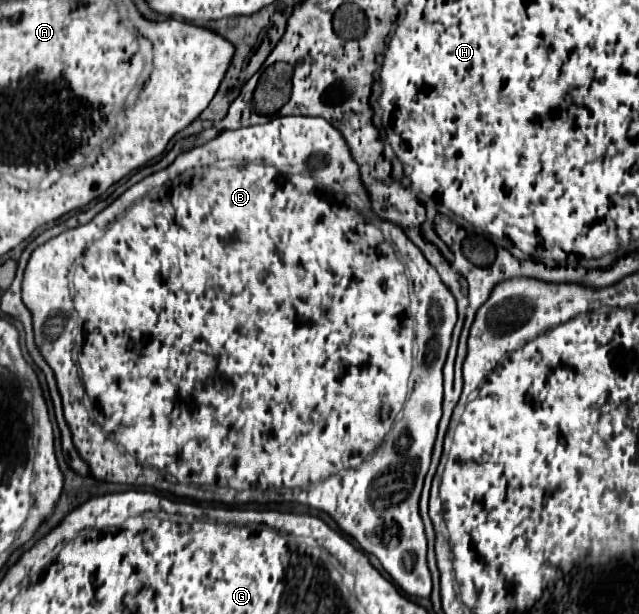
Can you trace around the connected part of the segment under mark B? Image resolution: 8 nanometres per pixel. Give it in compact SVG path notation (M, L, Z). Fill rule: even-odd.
M277 115L277 116L275 116L275 117L274 117L274 118L273 118L273 119L271 119L271 121L269 121L269 123L265 123L265 125L251 125L251 127L241 127L241 129L235 129L235 131L223 131L223 133L221 133L221 135L217 135L217 137L215 137L215 139L211 139L211 141L207 141L207 143L205 143L205 145L199 145L199 147L193 147L193 149L191 149L191 151L185 151L185 153L181 153L181 155L177 155L177 159L175 159L175 161L173 161L173 163L171 163L171 165L169 165L169 167L167 167L167 169L163 169L163 171L157 171L157 173L153 173L153 175L149 175L149 177L145 177L145 179L143 179L143 181L139 181L139 183L135 183L135 185L133 185L133 187L131 187L131 189L127 189L127 191L125 191L125 193L123 193L123 195L121 195L121 197L117 197L117 199L115 199L115 201L113 201L113 203L111 203L111 205L109 205L109 211L117 211L117 215L113 215L113 219L115 219L115 221L113 221L113 223L109 223L109 227L107 227L107 229L105 229L105 235L101 235L101 233L103 233L103 227L105 227L105 223L107 223L107 221L109 221L109 219L105 219L105 209L103 209L103 211L101 211L101 213L97 213L97 215L95 215L95 217L93 217L93 219L91 219L91 221L89 221L89 223L85 223L85 225L79 225L79 227L75 227L75 229L65 229L65 231L63 231L63 233L59 233L59 235L57 235L57 237L51 237L51 239L49 239L49 241L47 241L47 243L43 243L43 245L39 245L39 247L37 247L37 249L35 249L35 251L33 251L33 253L31 253L31 259L29 259L29 263L27 263L27 269L25 269L25 277L23 277L23 303L25 303L25 305L27 305L27 307L29 307L29 311L33 311L33 327L35 327L35 343L37 343L37 347L39 347L39 349L41 349L41 353L43 353L43 357L45 357L45 361L47 361L47 363L49 363L49 365L51 365L51 369L53 369L53 371L55 371L55 377L57 377L57 385L59 385L59 393L61 393L61 399L63 399L63 411L65 411L65 419L67 419L67 423L69 423L69 427L71 427L71 433L73 433L73 443L75 443L75 447L77 447L77 451L79 451L79 453L81 453L81 457L83 457L83 459L85 459L85 461L87 461L87 463L89 463L89 469L91 469L91 475L93 475L93 477L95 477L95 479L103 479L103 481L111 481L111 483L125 483L125 485L151 485L151 487L155 487L155 489L157 489L157 491L171 491L171 493L175 493L175 495L183 495L183 497L191 497L191 499L197 499L197 501L221 501L221 503L235 503L235 501L237 501L237 503L245 503L245 501L261 501L261 503L265 503L265 501L299 501L299 503L305 503L305 505L309 505L309 507L313 507L313 509L321 509L321 511L325 511L325 513L329 513L329 515L331 515L331 517L333 517L333 519L335 519L335 523L337 523L337 525L339 525L339 527L341 527L341 531L345 531L345 533L347 533L347 535L351 535L351 537L353 537L353 539L355 539L355 541L357 541L357 543L359 543L359 545L361 545L361 549L363 549L363 551L367 551L367 553L373 553L373 555L375 555L375 557L377 557L377 559L379 559L379 561L381 561L381 565L383 565L383 569L385 569L385 571L387 571L387 573L389 573L389 575L391 575L391 577L393 577L393 579L395 579L395 583L397 583L397 585L399 585L399 587L401 587L401 589L403 589L403 591L405 591L405 593L407 593L407 595L409 595L409 597L429 597L429 595L431 595L431 573L429 573L429 569L427 569L427 559L425 559L425 553L427 553L427 539L425 539L425 531L423 531L423 521L421 521L421 515L419 515L419 495L421 495L421 489L423 489L423 479L425 479L425 473L427 473L427 469L429 469L429 461L431 461L431 451L433 451L433 443L435 443L435 437L437 437L437 425L439 425L439 419L441 419L441 401L443 401L443 373L441 373L441 369L443 369L443 363L445 363L445 357L447 357L447 349L449 349L449 343L451 343L451 331L453 331L453 327L455 327L455 321L457 321L457 307L455 307L455 297L453 297L453 295L451 295L451 291L449 291L449 289L447 289L447 287L445 287L445 285L443 285L443 281L441 281L441 279L439 279L439 275L437 275L437 271L435 271L435 267L431 267L431 265L429 265L429 261L427 261L427 259L425 259L425 257L423 257L423 253L421 253L421 251L419 251L419 249L417 249L417 247L415 247L415 245L413 245L413 243L411 243L411 241L409 241L409 239L407 239L407 235L405 235L405 233L403 233L403 231L401 231L401 229L399 229L399 227L395 227L395 225L391 225L391 223L383 223L383 221L379 221L379 219L377 219L377 217L375 217L375 215L373 215L373 211L371 211L371 207L369 207L369 195L367 195L367 191L365 191L365 187L363 187L363 183L361 183L361 179L359 179L359 167L357 167L357 163L355 163L355 161L353 161L353 157L351 157L351 153L349 153L349 149L347 149L347 143L345 143L345 139L343 139L343 135L341 135L341 133L339 133L339 131L337 131L337 129L333 129L333 127L331 127L331 125L329 125L329 123L327 123L327 121L325 121L325 119L323 119L323 117L311 117L311 116L301 116L301 115L299 115L299 116L294 116L294 115L292 115L292 116L278 116L278 115ZM343 221L355 221L355 223L349 223L349 227L345 227L345 229L343 229ZM382 231L389 231L389 235L391 235L391 237L393 237L393 243L395 243L395 247L393 247L393 243L389 243L389 241L385 241L385 237L383 237L383 233L381 233L381 232L382 232ZM75 342L77 342L77 343L79 343L79 345L80 345L80 344L81 344L81 351L77 351L77 363L75 363L75 359L73 359L73 348L74 348L74 344L75 344ZM85 391L87 391L87 395L89 395L89 397L91 397L91 399L93 399L93 401L95 401L95 403L97 403L97 407L99 407L99 413L101 413L101 415L103 415L103 425L99 425L99 423L93 423L93 421L91 421L91 417L89 417L89 411L87 411L87 407L85 407ZM371 451L373 451L373 455L371 455L371 457L369 457L369 459L365 459L365 455L367 455L367 453L371 453Z

